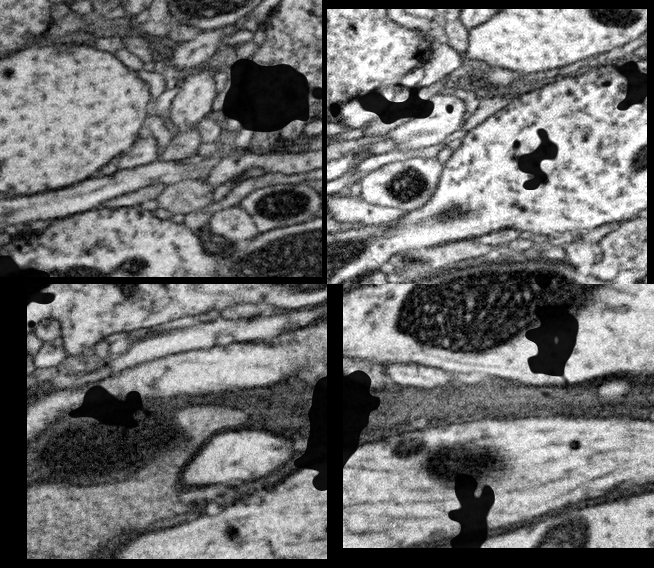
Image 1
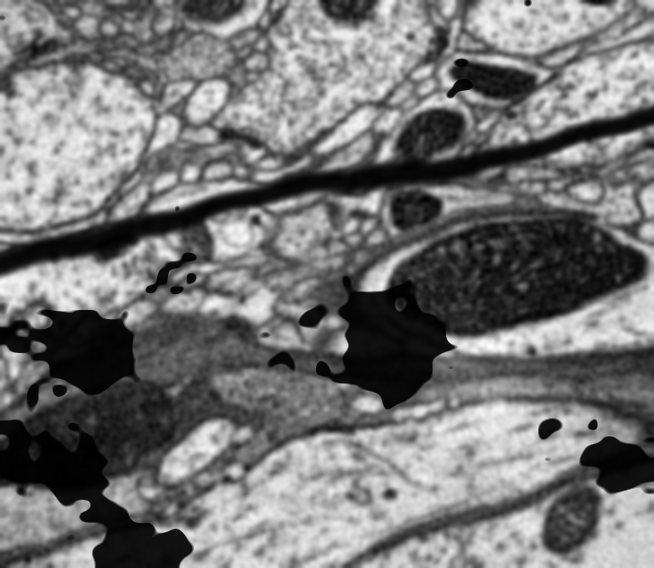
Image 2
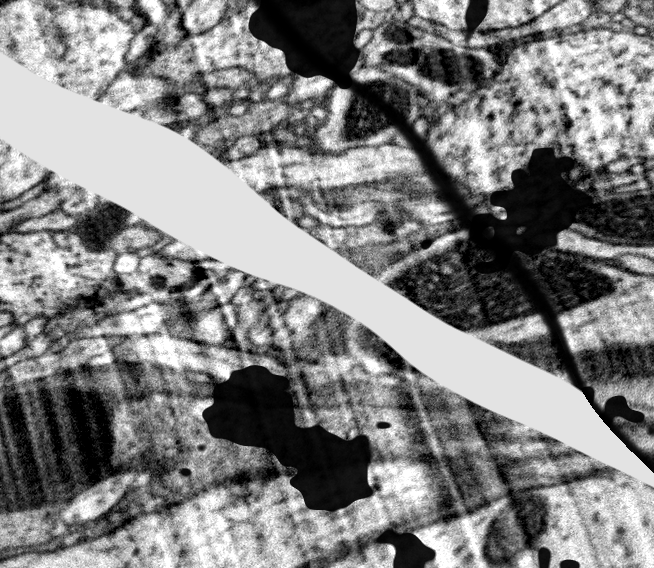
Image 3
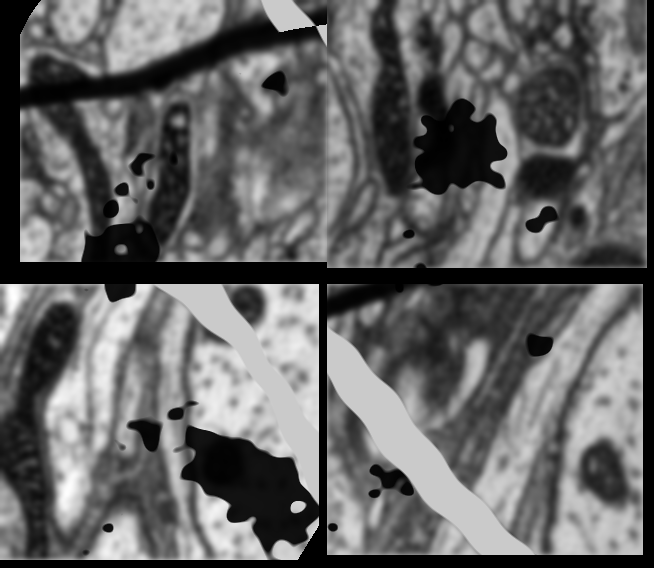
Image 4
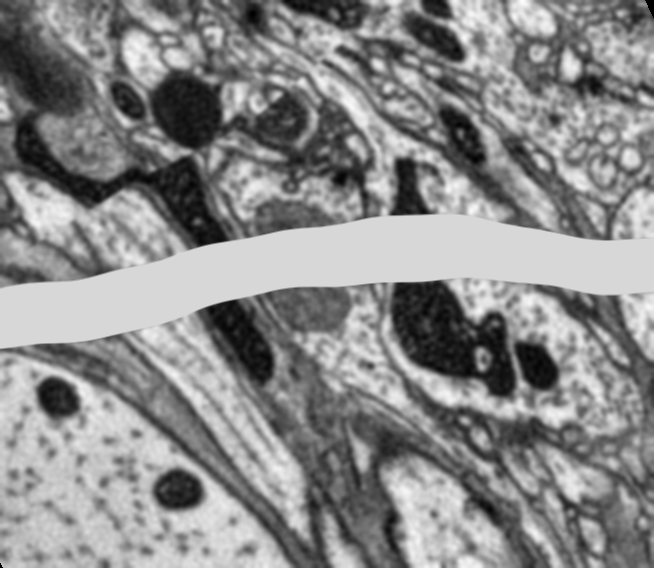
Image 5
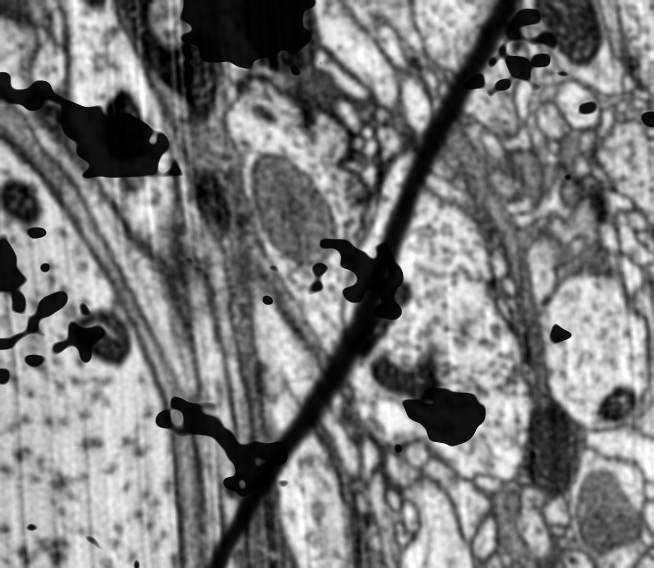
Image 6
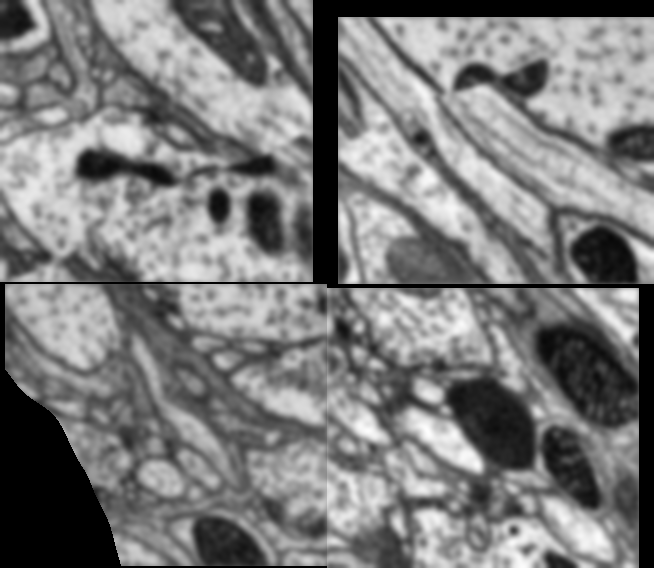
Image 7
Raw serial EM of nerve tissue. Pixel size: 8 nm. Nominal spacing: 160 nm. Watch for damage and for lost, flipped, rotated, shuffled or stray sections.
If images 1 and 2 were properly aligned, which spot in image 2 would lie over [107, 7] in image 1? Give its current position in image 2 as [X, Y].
[105, 24]

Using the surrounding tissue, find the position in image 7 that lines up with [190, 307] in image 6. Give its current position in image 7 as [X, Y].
[468, 136]

